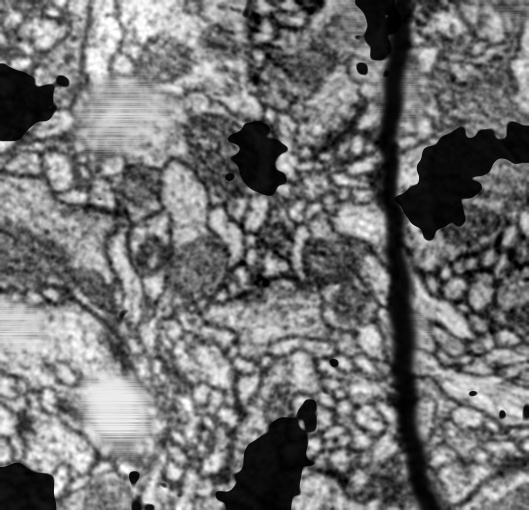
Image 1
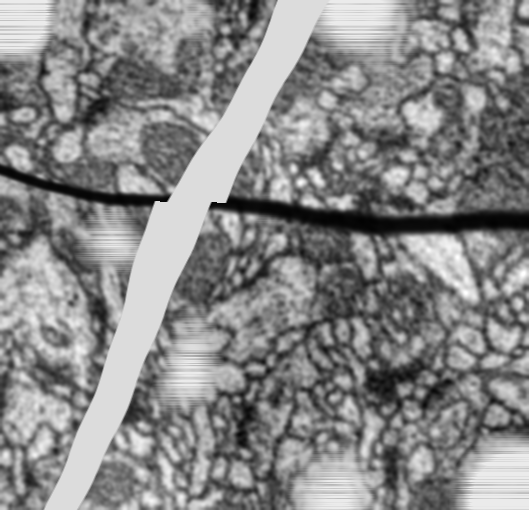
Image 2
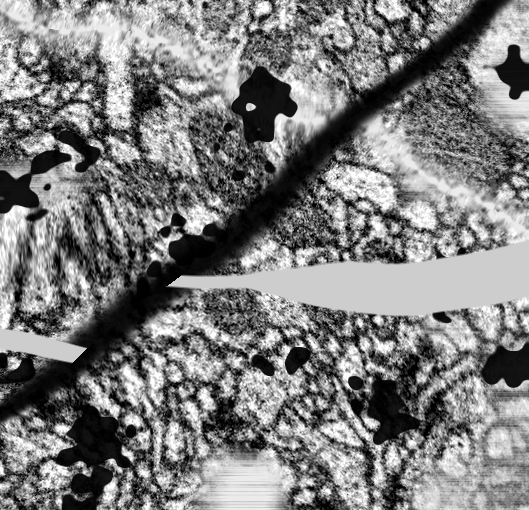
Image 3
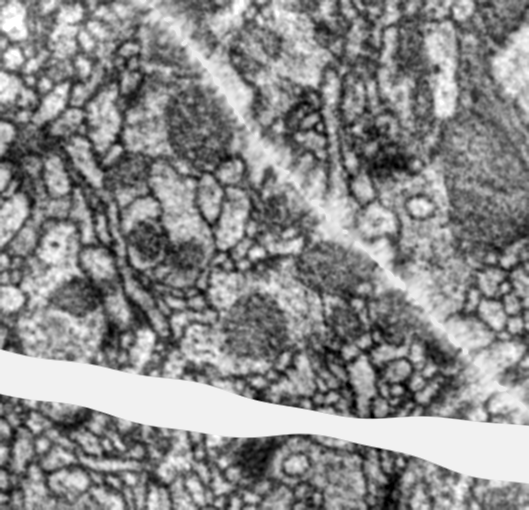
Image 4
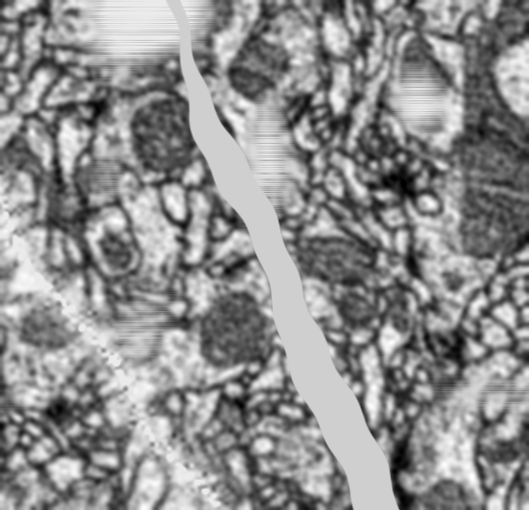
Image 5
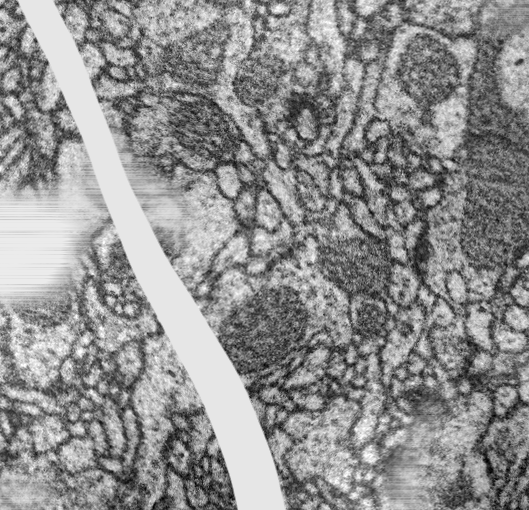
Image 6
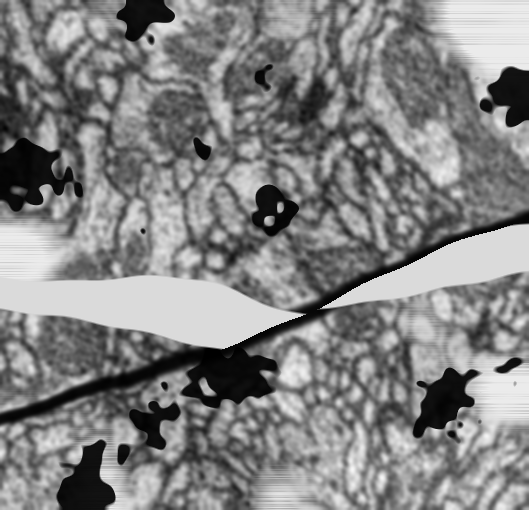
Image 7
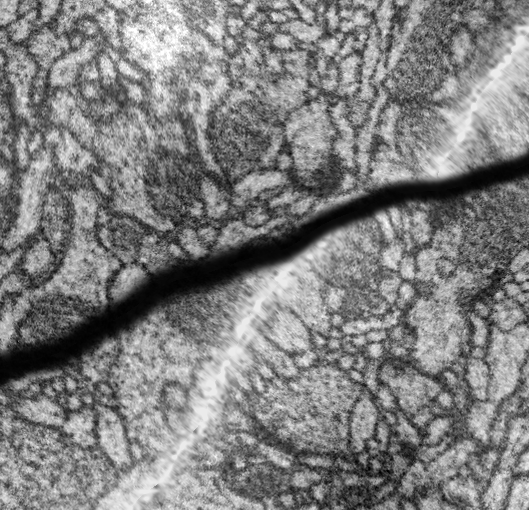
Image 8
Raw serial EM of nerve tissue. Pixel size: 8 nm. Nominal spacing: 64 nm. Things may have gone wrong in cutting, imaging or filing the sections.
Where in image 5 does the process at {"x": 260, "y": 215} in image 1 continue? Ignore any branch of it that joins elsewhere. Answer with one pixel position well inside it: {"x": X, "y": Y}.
{"x": 197, "y": 233}

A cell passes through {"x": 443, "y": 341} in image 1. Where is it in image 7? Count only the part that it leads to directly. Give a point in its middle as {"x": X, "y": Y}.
{"x": 503, "y": 342}

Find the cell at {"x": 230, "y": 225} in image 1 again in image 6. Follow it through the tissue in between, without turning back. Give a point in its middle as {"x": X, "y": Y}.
{"x": 229, "y": 179}

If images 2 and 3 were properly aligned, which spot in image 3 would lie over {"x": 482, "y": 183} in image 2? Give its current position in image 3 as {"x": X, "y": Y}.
{"x": 427, "y": 102}

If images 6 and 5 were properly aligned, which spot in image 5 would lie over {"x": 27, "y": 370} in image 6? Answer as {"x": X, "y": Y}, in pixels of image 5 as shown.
{"x": 24, "y": 392}

